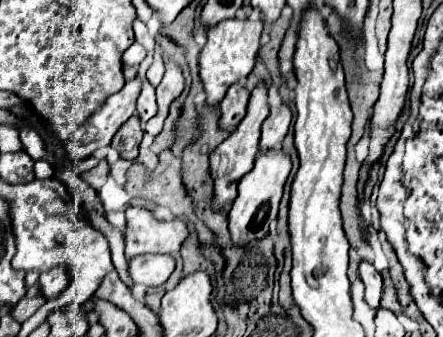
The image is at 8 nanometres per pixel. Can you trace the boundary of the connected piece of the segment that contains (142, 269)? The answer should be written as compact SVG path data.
M137 255L129 261L129 277L133 283L145 287L163 285L175 269L175 261L171 255Z

